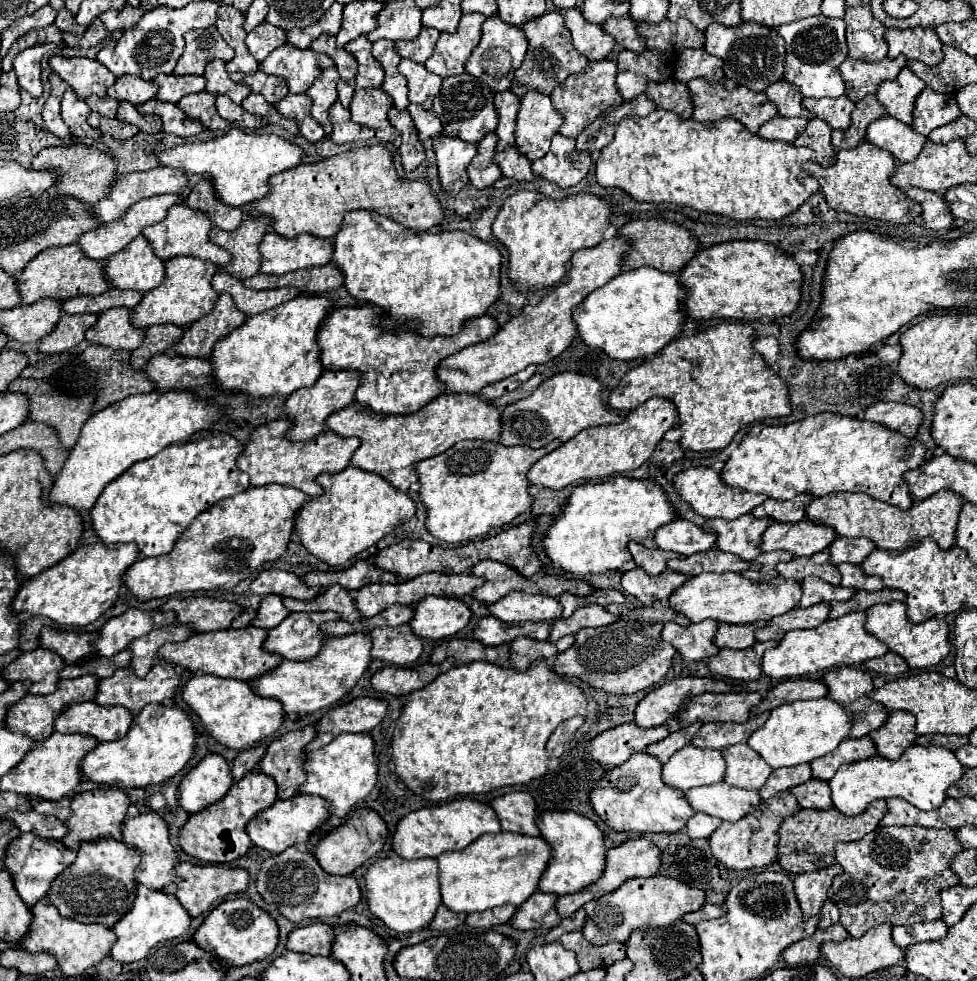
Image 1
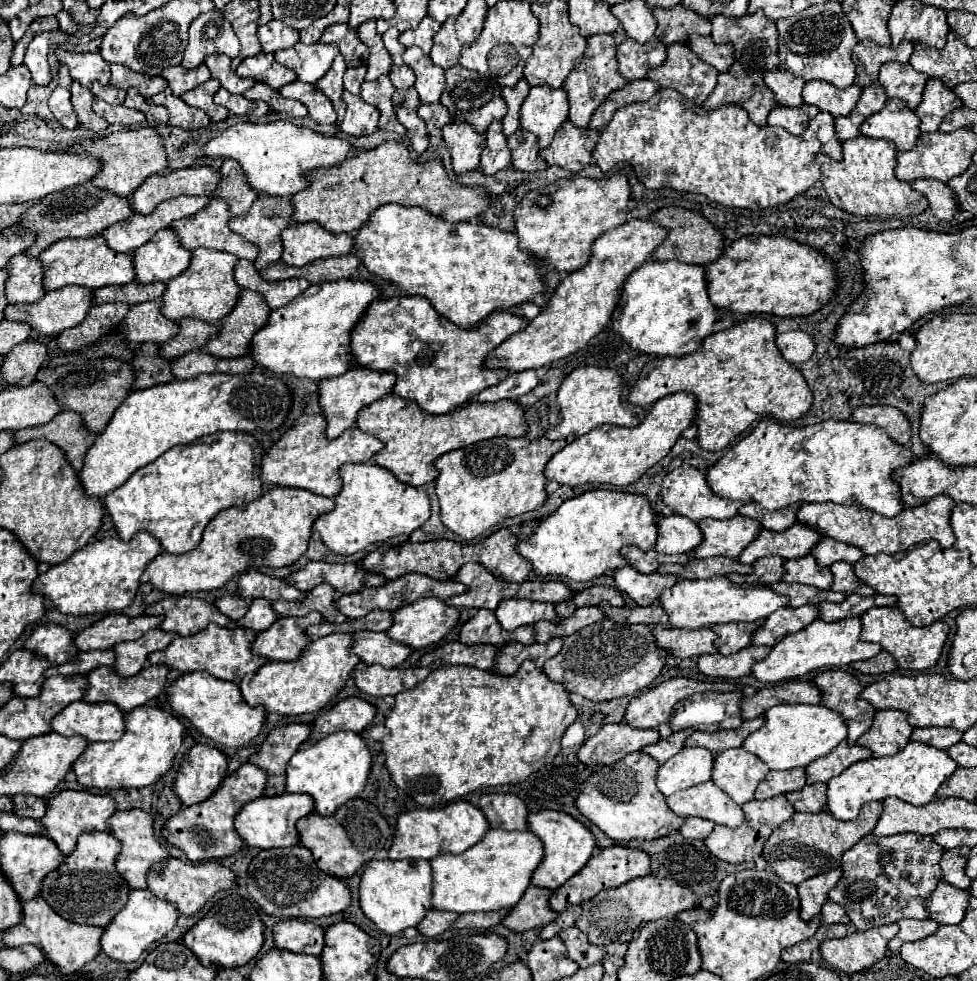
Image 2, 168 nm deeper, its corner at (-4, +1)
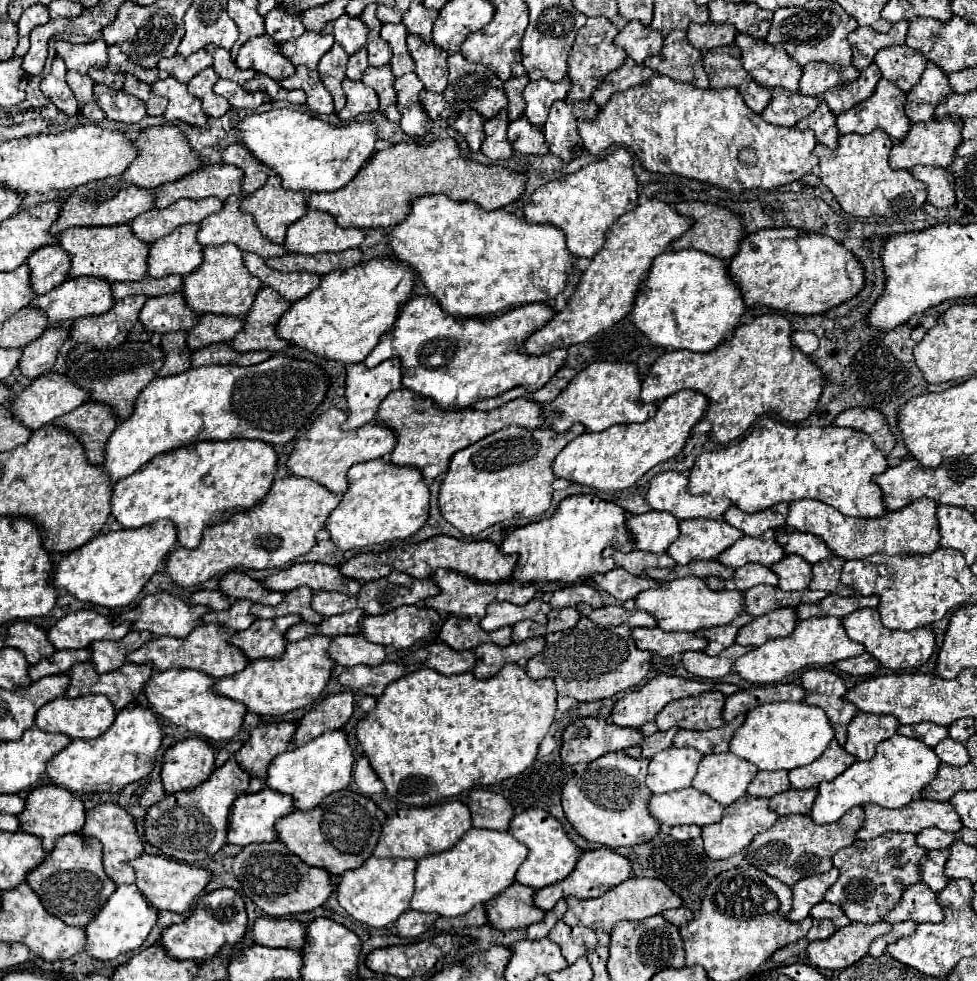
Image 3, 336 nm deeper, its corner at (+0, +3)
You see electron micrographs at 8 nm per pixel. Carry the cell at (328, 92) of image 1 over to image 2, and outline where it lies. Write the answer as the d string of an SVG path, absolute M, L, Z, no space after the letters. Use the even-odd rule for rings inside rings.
M338 54L338 56L334 58L330 70L316 82L316 86L318 86L318 88L332 100L332 104L334 104L334 110L336 110L336 114L338 114L336 124L342 122L344 112L346 112L346 104L344 104L344 100L342 100L342 92L344 92L342 74L344 74L344 70L346 70L344 58L342 58L342 54Z

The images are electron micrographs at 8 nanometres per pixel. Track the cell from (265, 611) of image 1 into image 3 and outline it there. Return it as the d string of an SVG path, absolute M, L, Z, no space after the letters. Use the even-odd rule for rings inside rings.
M234 600L226 612L208 612L208 616L204 616L204 622L226 626L240 632L256 620L256 616L250 614L250 606L252 606L250 600Z

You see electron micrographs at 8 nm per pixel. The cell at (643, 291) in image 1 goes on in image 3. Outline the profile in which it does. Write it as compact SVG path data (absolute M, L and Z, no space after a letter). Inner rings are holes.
M680 250L680 252L664 252L654 258L644 282L638 288L630 322L646 334L646 338L660 348L672 350L690 350L690 352L708 352L714 350L722 340L730 338L734 328L738 326L740 316L744 314L746 304L734 280L728 276L726 262L702 254L698 250Z

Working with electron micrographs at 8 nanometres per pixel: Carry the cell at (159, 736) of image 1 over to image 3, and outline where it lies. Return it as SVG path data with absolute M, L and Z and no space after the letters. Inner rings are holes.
M128 706L118 712L108 732L94 740L72 740L60 756L46 766L50 780L70 792L120 792L124 786L146 778L162 746L162 728L150 708Z

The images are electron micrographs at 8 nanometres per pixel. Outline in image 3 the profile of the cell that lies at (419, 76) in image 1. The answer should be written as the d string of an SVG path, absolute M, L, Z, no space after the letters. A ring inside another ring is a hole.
M408 36L408 52L416 64L416 76L428 92L444 92L448 66L448 54L432 42L422 42L418 36Z

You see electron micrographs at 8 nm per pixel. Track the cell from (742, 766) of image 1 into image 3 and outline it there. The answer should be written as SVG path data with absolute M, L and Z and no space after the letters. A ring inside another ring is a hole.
M732 752L708 754L698 766L692 786L710 794L710 798L718 800L720 804L730 806L746 794L746 788L756 774L758 768L752 762Z

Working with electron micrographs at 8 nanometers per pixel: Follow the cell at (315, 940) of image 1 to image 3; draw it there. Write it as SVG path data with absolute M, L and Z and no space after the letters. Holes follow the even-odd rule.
M262 916L254 922L252 934L256 944L270 948L302 950L306 944L306 926L296 918Z

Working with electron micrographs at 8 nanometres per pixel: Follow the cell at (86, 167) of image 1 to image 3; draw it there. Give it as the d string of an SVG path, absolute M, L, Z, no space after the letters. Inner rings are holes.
M172 124L144 128L144 130L140 130L140 134L136 138L132 138L132 142L138 148L138 156L130 164L130 168L126 168L124 174L122 174L122 180L126 184L150 190L150 188L162 186L164 182L178 180L178 178L182 178L182 176L186 176L192 170L202 166L200 154L192 152L192 148L188 146L186 136L176 126L172 126Z

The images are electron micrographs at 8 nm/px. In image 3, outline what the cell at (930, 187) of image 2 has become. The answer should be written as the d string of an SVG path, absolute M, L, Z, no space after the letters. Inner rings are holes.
M918 166L912 168L912 176L926 184L928 202L936 208L950 208L954 206L954 178L946 168L926 168Z

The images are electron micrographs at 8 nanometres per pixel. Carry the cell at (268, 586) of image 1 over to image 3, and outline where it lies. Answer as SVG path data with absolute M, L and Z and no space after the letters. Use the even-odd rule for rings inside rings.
M238 570L228 572L228 574L222 576L220 590L232 600L250 598L252 602L260 602L260 604L268 604L268 606L276 606L276 604L280 604L284 600L282 592L268 590L268 588L262 586L262 582L250 578L244 572L238 572Z

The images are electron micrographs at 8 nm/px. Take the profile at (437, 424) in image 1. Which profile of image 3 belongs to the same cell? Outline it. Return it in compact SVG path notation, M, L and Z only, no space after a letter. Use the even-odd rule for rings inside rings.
M400 388L390 392L378 406L376 412L376 422L390 428L396 436L396 446L390 454L390 462L398 466L410 466L418 468L430 484L434 478L444 474L448 470L450 456L482 438L488 434L494 434L506 426L522 426L522 428L540 428L542 426L542 416L540 416L540 406L532 402L528 396L510 400L502 404L496 410L480 412L474 408L464 408L464 410L442 410L438 404L434 404L430 398L416 394L412 390Z

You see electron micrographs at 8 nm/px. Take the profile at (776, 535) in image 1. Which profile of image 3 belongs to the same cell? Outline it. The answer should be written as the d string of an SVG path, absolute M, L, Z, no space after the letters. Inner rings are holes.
M770 530L758 538L742 536L736 544L724 550L718 560L732 568L742 568L748 562L760 562L764 566L772 566L786 556L782 544L776 538L776 530Z

